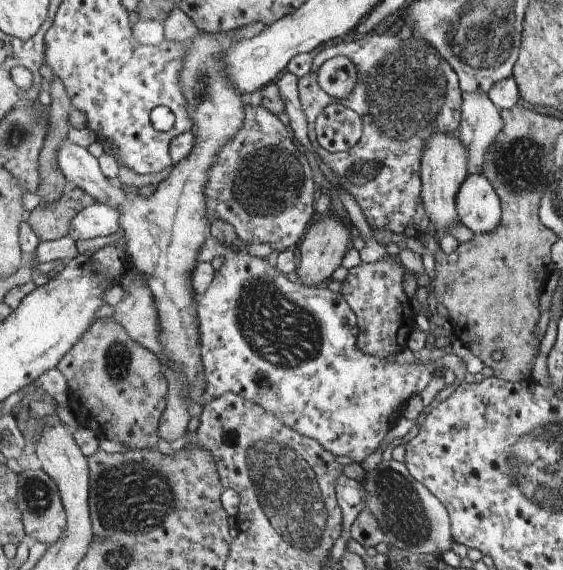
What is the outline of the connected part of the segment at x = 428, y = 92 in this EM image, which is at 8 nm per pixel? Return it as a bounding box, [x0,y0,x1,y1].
[298,33,464,239]

